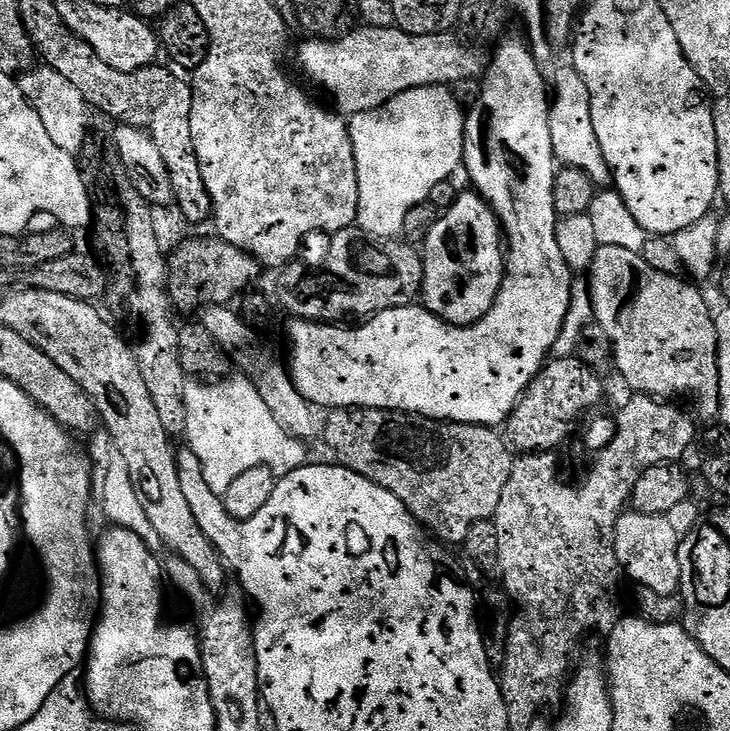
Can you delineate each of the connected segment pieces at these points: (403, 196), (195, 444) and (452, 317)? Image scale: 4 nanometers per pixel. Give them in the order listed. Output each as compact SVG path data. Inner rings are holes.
M444 86L411 88L390 97L380 108L351 117L348 129L358 170L356 224L387 240L399 237L406 214L414 210L438 182L451 180L464 162L465 109Z
M229 375L211 382L189 378L186 382L186 444L198 454L206 486L218 497L224 497L230 482L254 466L266 466L277 478L288 476L309 463L305 441L292 436L270 414L262 394L254 390L247 375Z
M461 191L453 205L443 209L422 245L423 307L447 324L461 326L476 324L492 309L506 271L502 225L483 196L467 191Z

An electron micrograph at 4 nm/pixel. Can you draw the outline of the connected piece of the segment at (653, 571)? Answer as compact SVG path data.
M635 510L620 513L616 523L616 557L623 575L633 580L633 585L654 590L658 594L677 595L680 590L678 554L682 537L674 532L667 515L642 514Z

